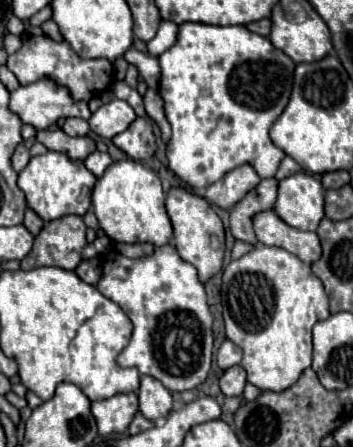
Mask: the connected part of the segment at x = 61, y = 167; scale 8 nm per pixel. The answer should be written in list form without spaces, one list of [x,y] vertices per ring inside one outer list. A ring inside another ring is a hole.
[[[47,151],[45,155],[33,157],[29,165],[19,173],[17,185],[25,193],[27,205],[43,219],[53,221],[63,215],[85,215],[91,205],[91,189],[95,185],[95,175],[85,169],[83,161],[73,161],[65,153]],[[85,187],[85,193],[83,193]]]

